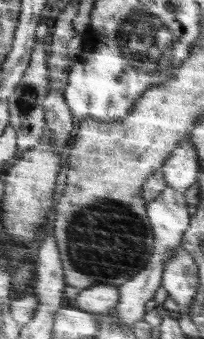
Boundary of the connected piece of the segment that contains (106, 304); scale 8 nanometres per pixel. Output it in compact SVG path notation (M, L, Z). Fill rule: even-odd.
M103 283L81 290L71 304L82 311L98 316L115 309L118 300L118 288L115 285Z

